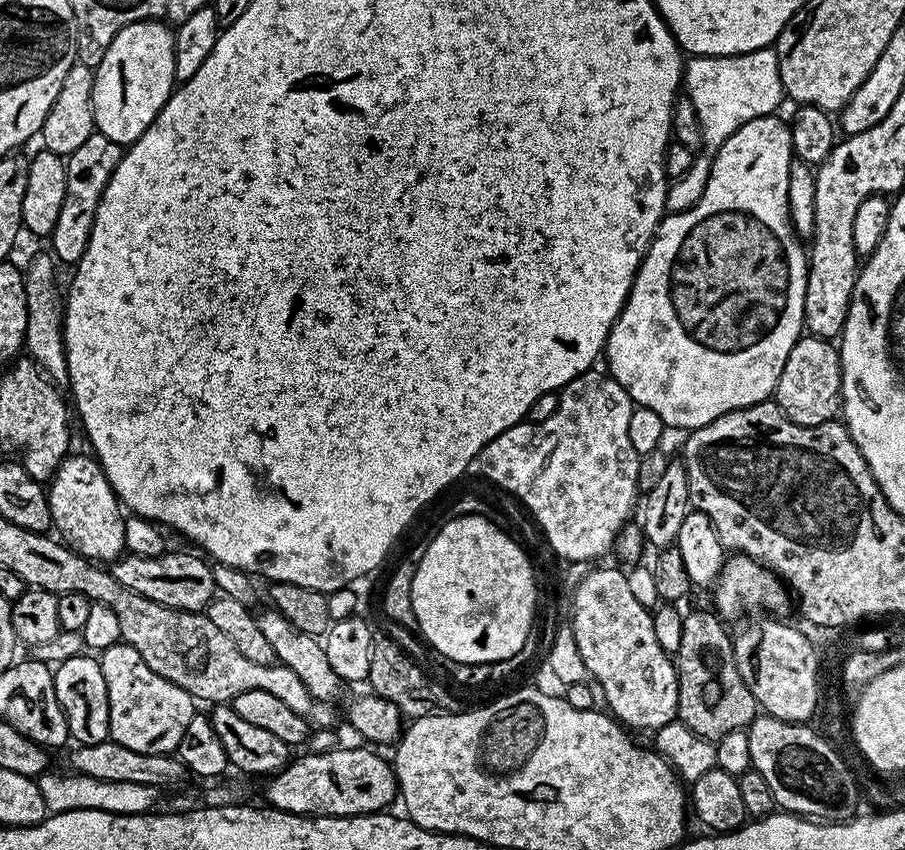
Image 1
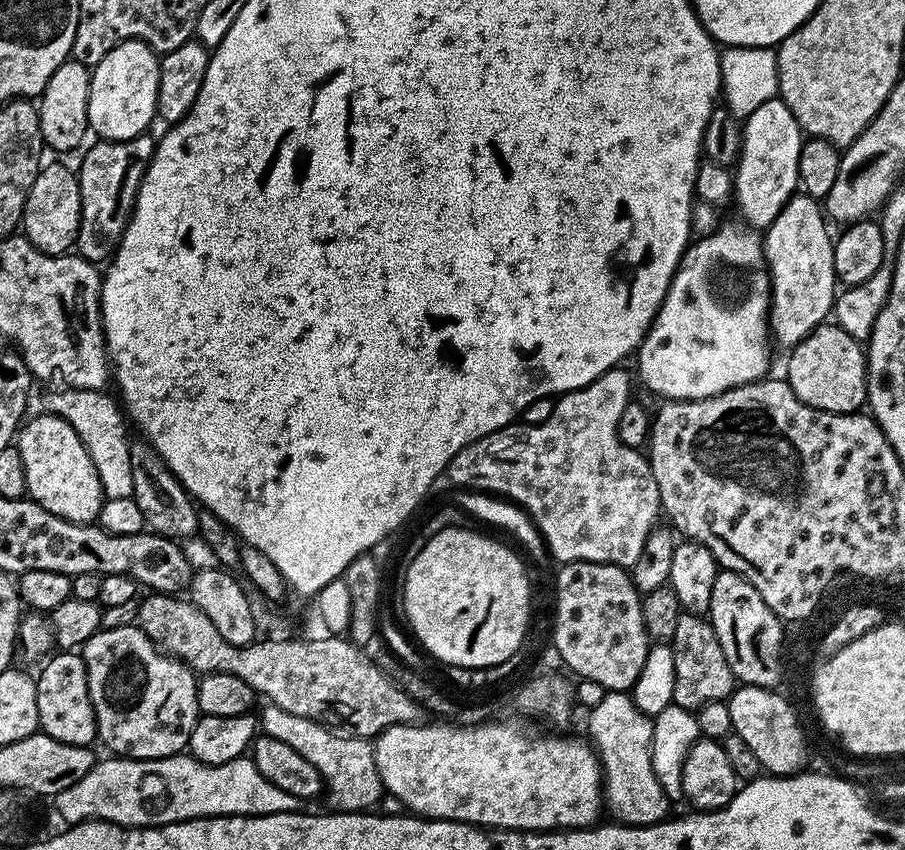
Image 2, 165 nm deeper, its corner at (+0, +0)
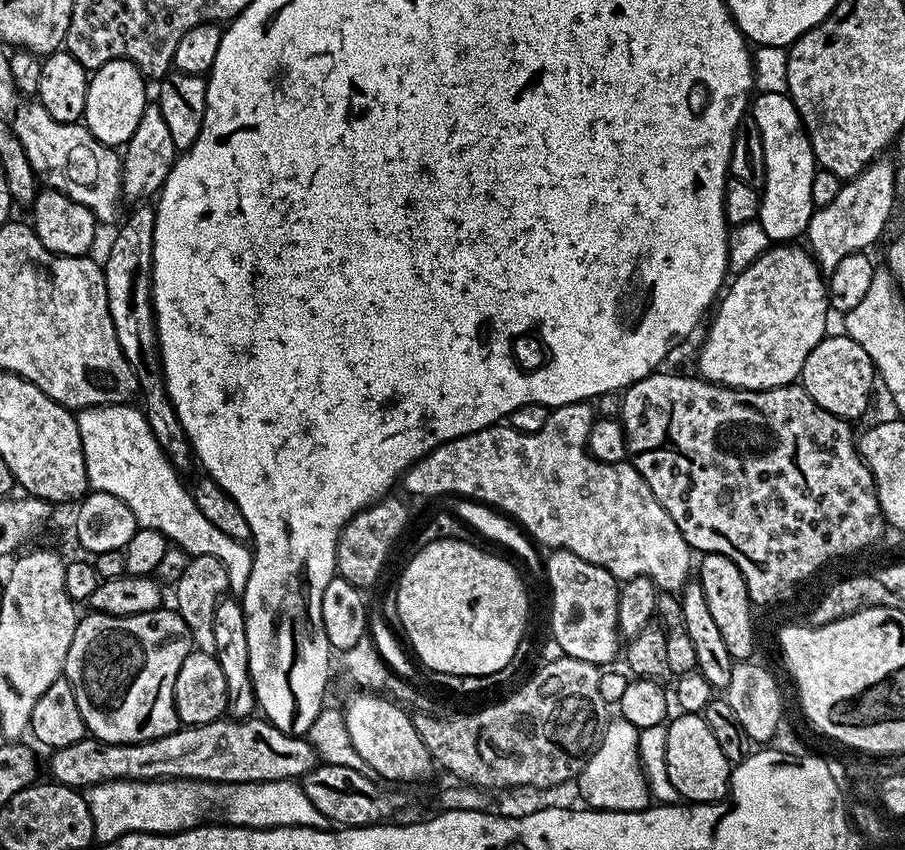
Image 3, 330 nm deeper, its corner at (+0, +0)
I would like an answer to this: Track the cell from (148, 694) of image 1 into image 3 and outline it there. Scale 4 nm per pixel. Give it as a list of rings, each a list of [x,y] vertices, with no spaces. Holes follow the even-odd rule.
[[[161,606],[154,612],[133,616],[111,616],[93,611],[87,615],[81,615],[76,621],[62,673],[63,679],[68,680],[74,690],[74,698],[78,698],[78,710],[82,710],[85,729],[107,744],[141,744],[175,732],[181,723],[176,717],[174,684],[182,662],[186,662],[188,653],[194,648],[192,635],[180,613]]]

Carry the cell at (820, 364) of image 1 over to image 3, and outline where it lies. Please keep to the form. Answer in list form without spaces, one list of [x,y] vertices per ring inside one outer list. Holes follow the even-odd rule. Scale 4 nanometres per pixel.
[[[843,334],[825,335],[823,340],[810,350],[806,362],[800,371],[799,383],[830,414],[840,416],[849,422],[856,422],[856,419],[868,408],[872,400],[872,383],[877,383],[876,367],[870,362],[870,354],[858,346],[849,336]]]

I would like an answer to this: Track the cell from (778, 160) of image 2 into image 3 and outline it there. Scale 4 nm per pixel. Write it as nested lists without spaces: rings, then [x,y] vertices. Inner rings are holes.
[[[780,90],[771,91],[762,93],[757,100],[755,97],[750,104],[751,119],[755,120],[758,130],[762,134],[762,150],[766,150],[766,175],[764,175],[758,219],[764,225],[766,234],[770,238],[783,238],[785,241],[792,242],[803,237],[808,231],[808,223],[814,211],[814,205],[810,198],[810,182],[818,170],[818,165],[816,156],[812,153],[812,141],[802,127],[802,121],[792,97]]]

